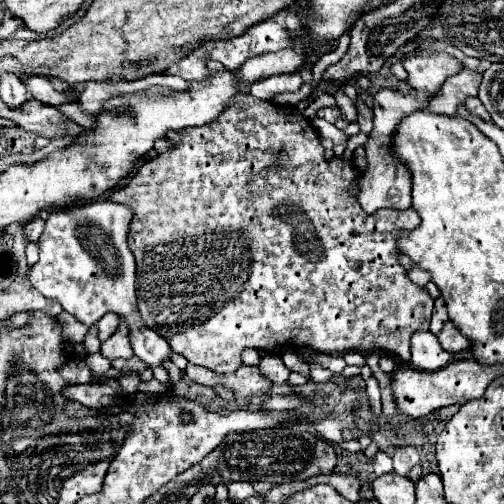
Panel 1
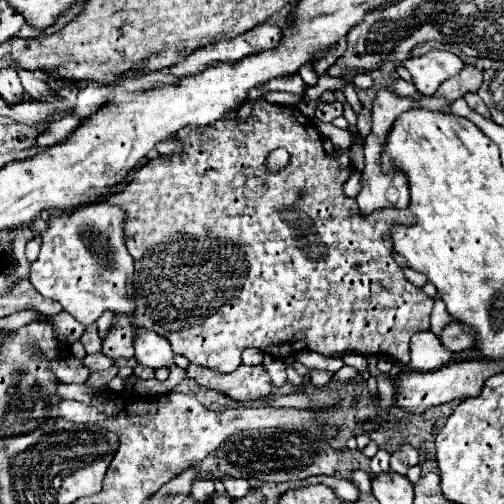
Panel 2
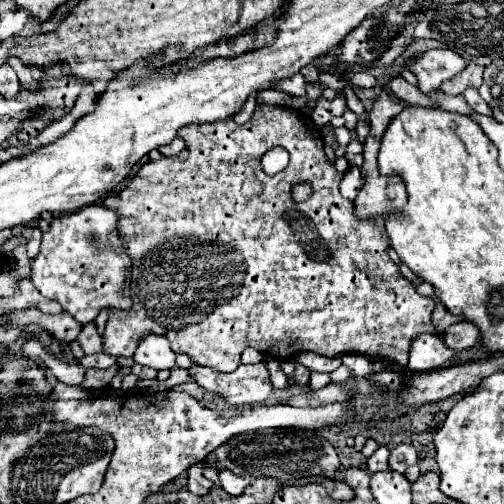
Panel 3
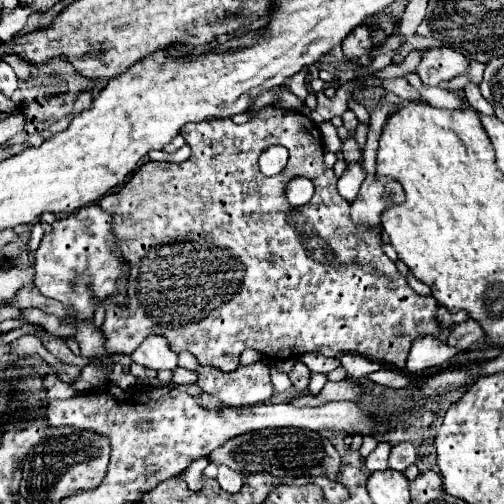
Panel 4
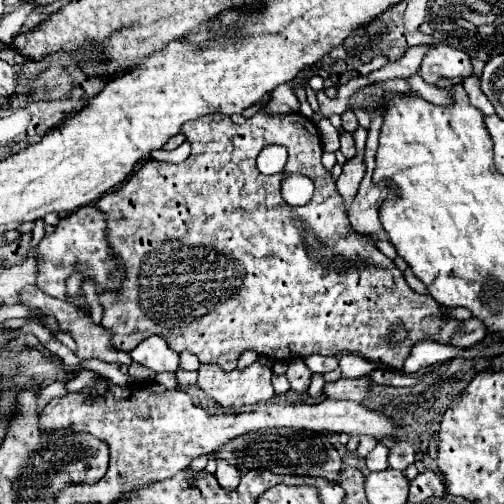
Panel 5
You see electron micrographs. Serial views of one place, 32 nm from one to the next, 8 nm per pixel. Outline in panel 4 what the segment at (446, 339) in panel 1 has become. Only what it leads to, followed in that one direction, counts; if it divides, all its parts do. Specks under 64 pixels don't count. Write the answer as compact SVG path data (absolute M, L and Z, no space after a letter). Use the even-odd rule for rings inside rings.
M466 320L466 322L460 322L460 324L454 324L450 328L450 336L446 340L448 346L454 346L458 350L468 350L474 342L478 342L480 338L484 338L484 332L482 328L474 322L474 320Z

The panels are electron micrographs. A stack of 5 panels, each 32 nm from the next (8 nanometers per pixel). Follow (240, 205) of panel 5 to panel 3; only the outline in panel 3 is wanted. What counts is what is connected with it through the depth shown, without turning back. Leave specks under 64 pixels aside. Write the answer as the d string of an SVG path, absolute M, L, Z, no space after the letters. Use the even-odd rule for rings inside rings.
M258 104L252 118L246 124L236 124L232 118L228 120L218 120L216 124L202 124L202 126L188 126L184 130L178 132L178 136L186 142L188 148L188 158L186 160L178 160L178 158L162 158L158 162L148 162L144 164L138 174L128 182L128 186L118 192L112 194L104 200L104 206L108 208L116 208L122 218L120 218L120 236L124 242L124 248L128 252L128 256L132 256L132 302L134 306L130 310L110 310L110 320L104 332L104 354L108 356L132 356L136 350L138 340L144 334L158 334L170 340L172 350L176 354L188 354L194 364L198 366L208 366L214 368L218 372L234 372L240 364L240 354L244 348L252 346L256 350L260 350L266 356L278 358L278 360L288 360L294 358L298 352L316 352L322 356L338 356L338 354L362 354L362 356L374 356L378 360L388 360L392 364L398 364L400 368L404 368L408 364L408 348L410 342L416 334L422 332L432 332L432 322L430 322L430 314L434 310L434 298L424 298L420 296L412 282L408 282L398 266L390 260L388 256L388 248L390 248L390 240L386 234L386 216L390 214L384 212L378 216L378 220L358 220L354 216L354 202L344 198L340 194L340 180L342 174L336 172L334 162L330 162L324 154L324 144L322 144L322 134L320 130L316 130L318 126L312 122L310 116L306 114L298 114L300 110L296 108L284 108L284 106L270 106L270 104ZM276 146L284 146L290 152L290 164L274 176L264 174L260 158L262 154L266 154L270 148ZM298 182L308 182L312 186L312 194L306 202L302 204L294 204L292 200L292 186Z

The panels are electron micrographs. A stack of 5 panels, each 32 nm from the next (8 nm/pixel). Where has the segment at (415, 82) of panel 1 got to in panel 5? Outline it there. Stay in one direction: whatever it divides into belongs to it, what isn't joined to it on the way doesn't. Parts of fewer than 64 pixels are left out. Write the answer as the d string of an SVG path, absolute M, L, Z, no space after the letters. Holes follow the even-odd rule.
M434 46L426 52L418 72L424 82L438 84L440 80L452 80L456 76L470 76L472 62L466 52L454 50L450 46Z

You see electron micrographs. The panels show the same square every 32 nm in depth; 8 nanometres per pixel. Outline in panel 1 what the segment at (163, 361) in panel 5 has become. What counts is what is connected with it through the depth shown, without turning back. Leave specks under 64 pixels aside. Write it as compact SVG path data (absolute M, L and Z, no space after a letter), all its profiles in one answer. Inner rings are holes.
M92 200L52 210L40 236L40 260L30 270L30 282L46 298L54 298L82 324L96 324L106 312L122 316L130 330L134 354L148 366L160 366L168 358L168 342L152 332L140 318L136 298L136 260L128 246L134 214L128 206L112 200Z

